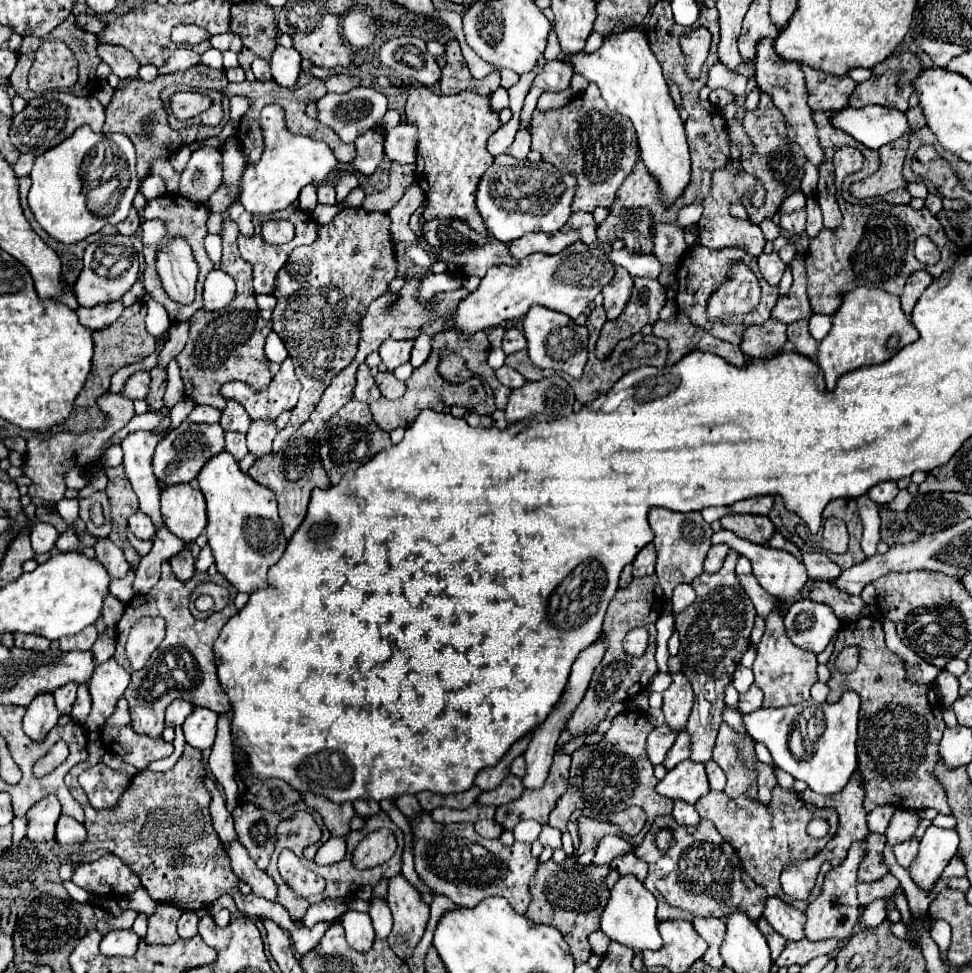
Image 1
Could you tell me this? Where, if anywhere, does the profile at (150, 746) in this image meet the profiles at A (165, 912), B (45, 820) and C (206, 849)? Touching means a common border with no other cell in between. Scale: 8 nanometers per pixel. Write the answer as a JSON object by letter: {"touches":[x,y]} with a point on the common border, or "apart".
{"A":"apart","B":"apart","C":{"touches":[103,743]}}

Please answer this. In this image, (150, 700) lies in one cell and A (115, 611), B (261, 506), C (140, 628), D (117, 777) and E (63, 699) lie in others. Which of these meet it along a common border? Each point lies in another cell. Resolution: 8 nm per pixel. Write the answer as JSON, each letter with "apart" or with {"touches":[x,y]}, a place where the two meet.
{"A":{"touches":[121,617]},"B":{"touches":[222,575]},"C":{"touches":[154,650]},"D":"apart","E":"apart"}

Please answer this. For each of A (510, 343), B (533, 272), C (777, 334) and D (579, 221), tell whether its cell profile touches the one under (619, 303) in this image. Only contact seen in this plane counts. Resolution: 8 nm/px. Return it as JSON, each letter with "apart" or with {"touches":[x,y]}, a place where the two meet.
{"A":"apart","B":{"touches":[610,280]},"C":"apart","D":"apart"}

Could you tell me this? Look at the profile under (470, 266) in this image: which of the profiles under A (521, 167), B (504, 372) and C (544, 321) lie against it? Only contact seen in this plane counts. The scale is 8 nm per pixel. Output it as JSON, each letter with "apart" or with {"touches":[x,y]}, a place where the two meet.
{"A":{"touches":[496,238]},"B":"apart","C":"apart"}

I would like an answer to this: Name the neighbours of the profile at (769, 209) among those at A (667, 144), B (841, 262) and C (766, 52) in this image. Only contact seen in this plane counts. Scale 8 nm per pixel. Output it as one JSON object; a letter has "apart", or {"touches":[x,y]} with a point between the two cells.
{"A":"apart","B":"apart","C":{"touches":[786,124]}}

